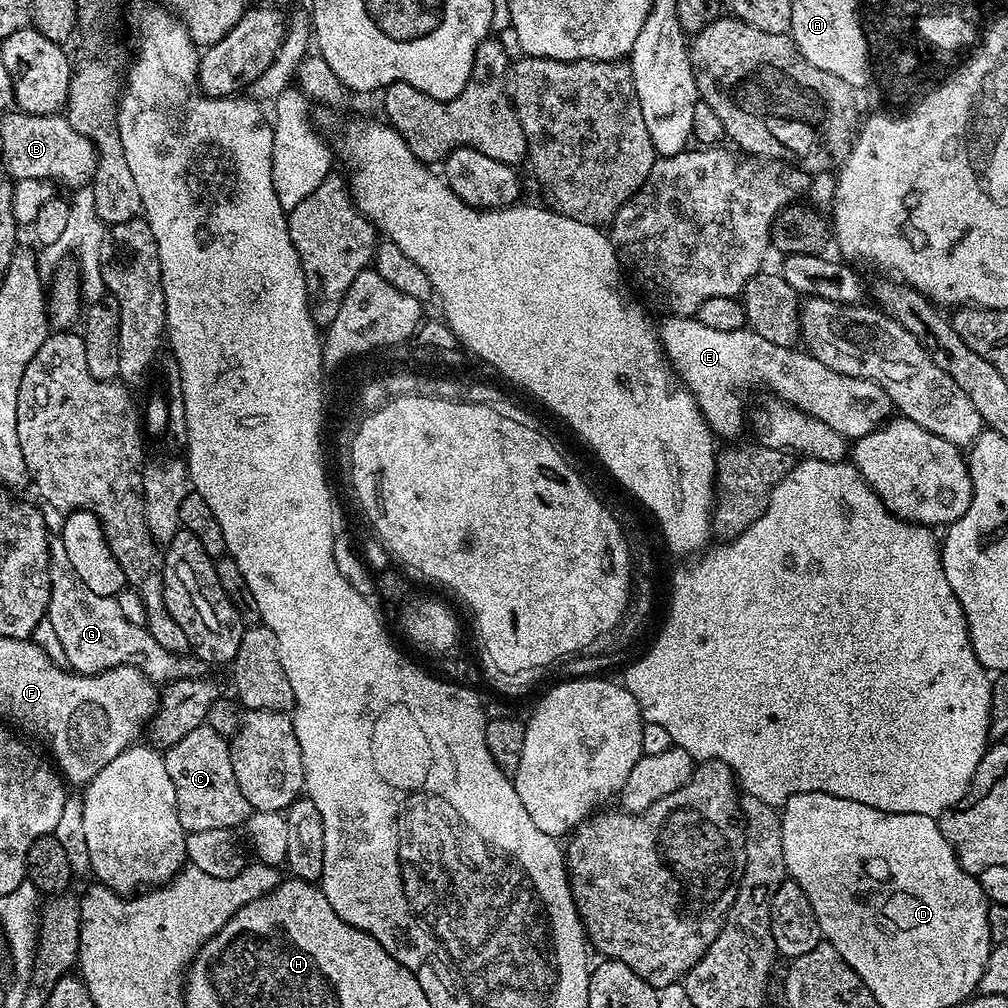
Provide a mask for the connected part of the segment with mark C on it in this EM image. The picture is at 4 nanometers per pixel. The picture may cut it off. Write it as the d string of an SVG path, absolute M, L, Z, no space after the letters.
M209 724L190 730L182 742L171 744L163 757L166 774L170 774L170 782L174 782L178 822L182 822L185 833L223 828L236 830L247 823L253 811L238 787L238 778L234 778L229 741L219 736Z

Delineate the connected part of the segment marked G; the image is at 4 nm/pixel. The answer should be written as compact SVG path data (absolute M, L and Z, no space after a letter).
M53 539L48 545L48 573L50 574L50 602L46 619L58 634L68 659L67 667L73 672L83 672L92 676L96 672L105 672L108 668L134 666L146 674L153 682L171 682L196 678L205 671L203 660L188 654L177 654L162 650L158 642L144 626L134 626L127 618L122 618L118 602L111 596L99 596L74 574L70 558L66 558L66 546Z

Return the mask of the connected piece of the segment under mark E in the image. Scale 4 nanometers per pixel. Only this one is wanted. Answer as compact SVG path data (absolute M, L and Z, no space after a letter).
M669 315L665 320L668 321L664 325L661 323L658 328L663 355L671 371L678 377L679 383L696 399L696 405L700 408L705 422L717 437L728 436L746 428L746 410L744 414L740 391L743 388L752 388L755 384L769 388L768 392L773 397L792 405L807 416L821 420L830 426L830 430L837 431L852 442L870 434L893 415L892 399L877 384L862 378L838 374L830 370L830 366L822 366L822 362L808 355L807 351L796 352L795 347L774 346L774 342L766 342L762 334L752 331L747 326L738 330L713 330L710 326L702 326L700 320L690 316Z

